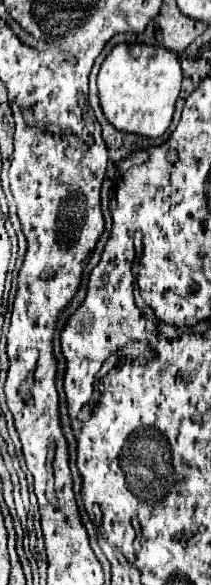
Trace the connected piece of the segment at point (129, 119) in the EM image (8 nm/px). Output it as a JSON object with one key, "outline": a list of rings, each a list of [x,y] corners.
{"outline":[[[118,44],[98,72],[100,106],[116,130],[158,138],[170,126],[180,94],[180,80],[180,62],[172,50],[148,44]]]}

